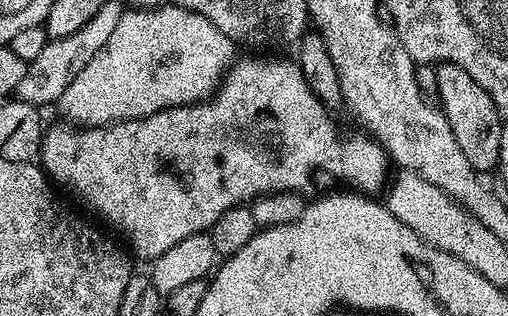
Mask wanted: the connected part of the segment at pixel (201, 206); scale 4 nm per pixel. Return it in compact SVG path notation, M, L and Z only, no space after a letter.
M242 57L233 60L231 69L207 101L103 127L77 127L72 123L60 123L64 125L53 129L51 126L40 144L39 160L44 172L57 186L65 185L70 192L77 193L106 224L113 225L132 244L133 254L147 259L170 251L186 235L208 233L230 207L251 203L267 193L319 194L331 190L335 181L365 195L376 195L380 188L380 192L385 188L390 177L386 150L364 131L340 137L335 123L328 118L329 110L314 95L295 60Z

